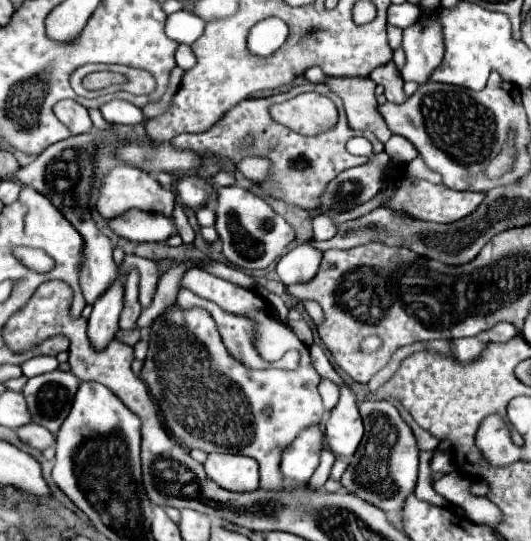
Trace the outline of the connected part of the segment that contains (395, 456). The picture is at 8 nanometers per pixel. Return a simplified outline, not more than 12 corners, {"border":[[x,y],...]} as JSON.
{"border":[[387,401],[359,405],[365,435],[341,479],[383,511],[413,493],[419,447]]}

